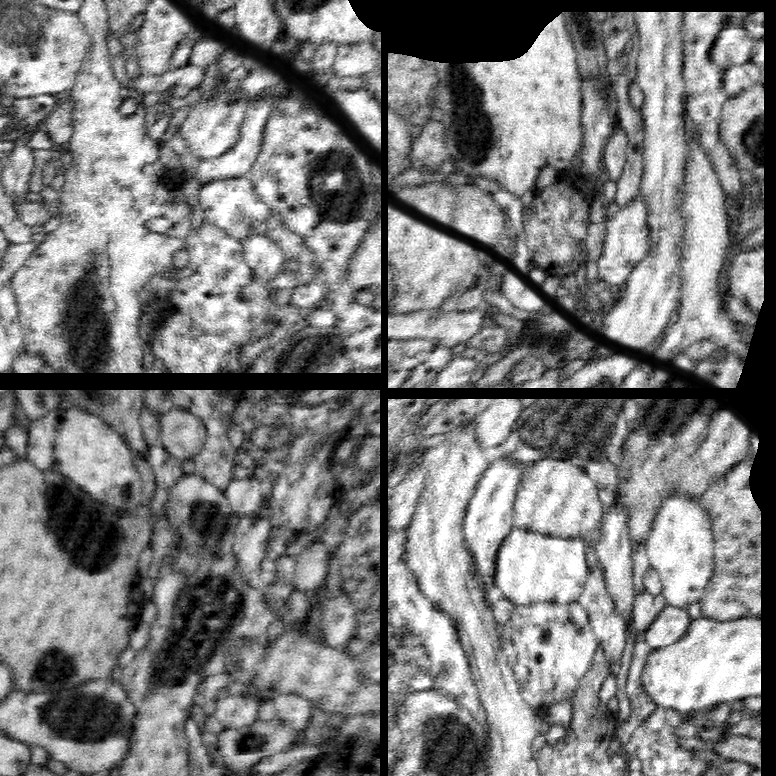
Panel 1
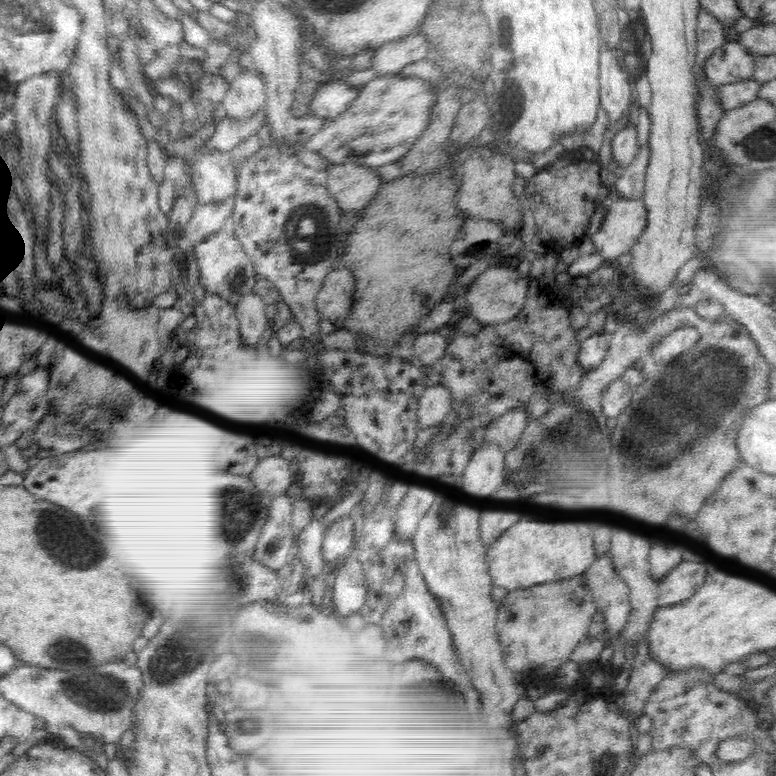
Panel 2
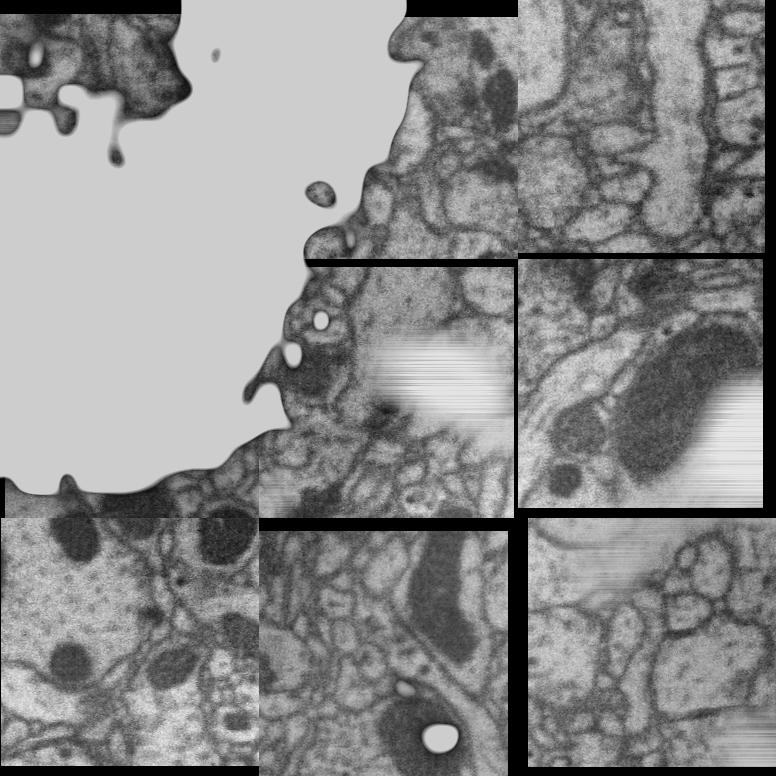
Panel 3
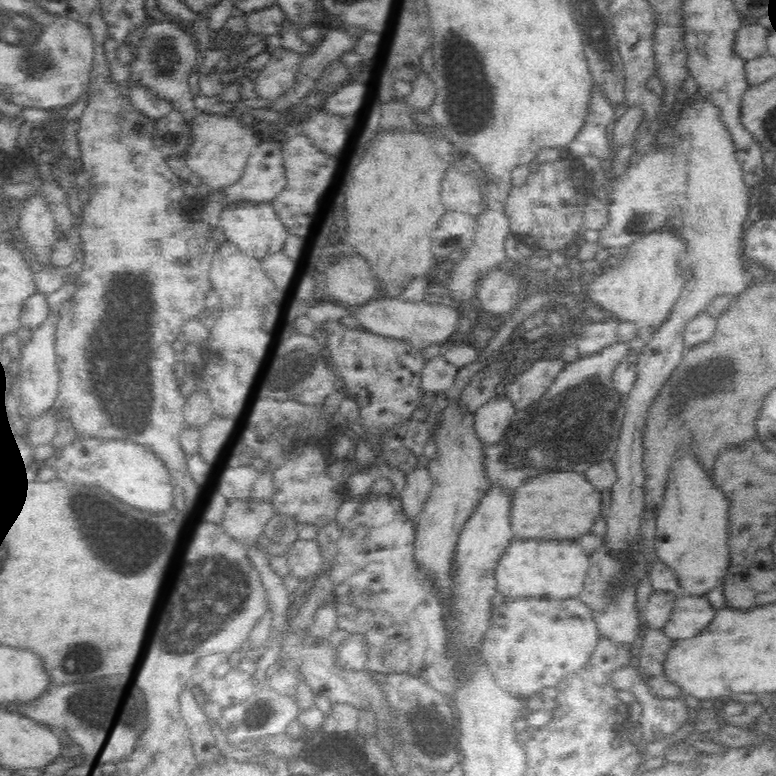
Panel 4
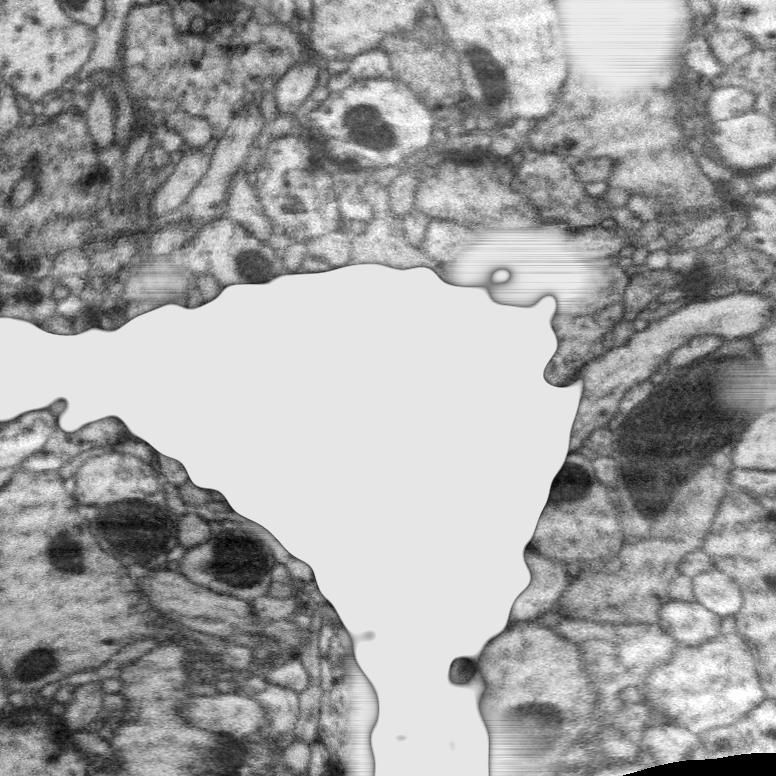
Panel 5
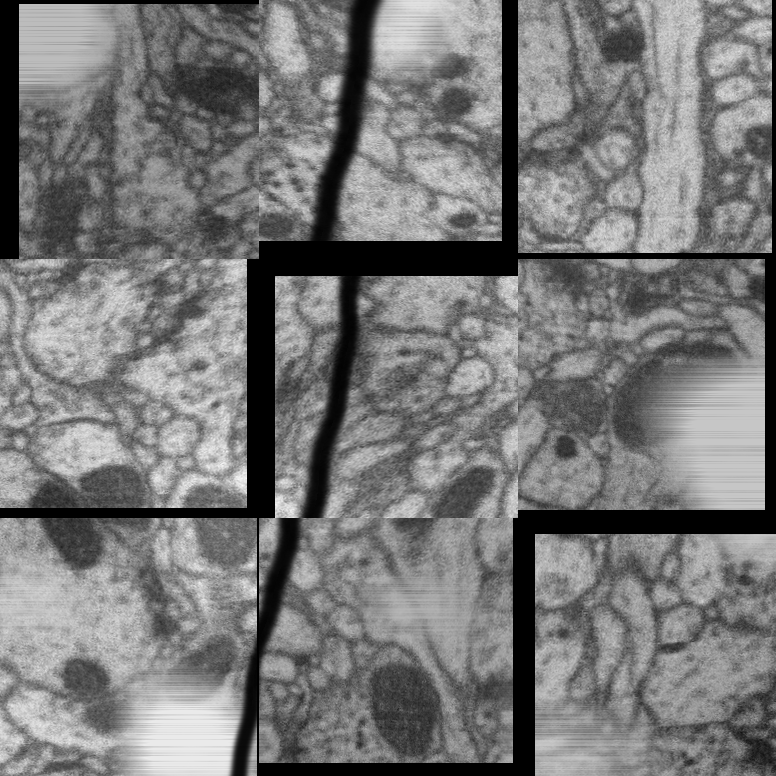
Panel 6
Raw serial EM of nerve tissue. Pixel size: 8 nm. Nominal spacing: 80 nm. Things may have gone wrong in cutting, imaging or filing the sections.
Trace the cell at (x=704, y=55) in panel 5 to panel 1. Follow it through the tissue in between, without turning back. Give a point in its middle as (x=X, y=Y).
(x=734, y=46)

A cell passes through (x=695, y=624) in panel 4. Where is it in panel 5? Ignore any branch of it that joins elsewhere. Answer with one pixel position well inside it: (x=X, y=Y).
(x=688, y=622)

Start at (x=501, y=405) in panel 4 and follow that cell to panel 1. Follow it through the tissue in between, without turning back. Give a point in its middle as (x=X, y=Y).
(x=496, y=421)

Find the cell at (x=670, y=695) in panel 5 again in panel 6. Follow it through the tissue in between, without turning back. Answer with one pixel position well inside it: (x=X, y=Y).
(x=707, y=681)

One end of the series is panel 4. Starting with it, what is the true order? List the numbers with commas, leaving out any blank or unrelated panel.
4, 1, 2, 6, 3, 5

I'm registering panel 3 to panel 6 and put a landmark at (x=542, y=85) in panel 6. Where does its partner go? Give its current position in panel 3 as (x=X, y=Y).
(x=542, y=72)

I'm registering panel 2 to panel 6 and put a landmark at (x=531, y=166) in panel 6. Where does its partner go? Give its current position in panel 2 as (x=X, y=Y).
(x=550, y=163)

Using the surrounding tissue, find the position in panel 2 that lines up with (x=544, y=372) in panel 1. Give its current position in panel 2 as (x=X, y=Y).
(x=520, y=396)

